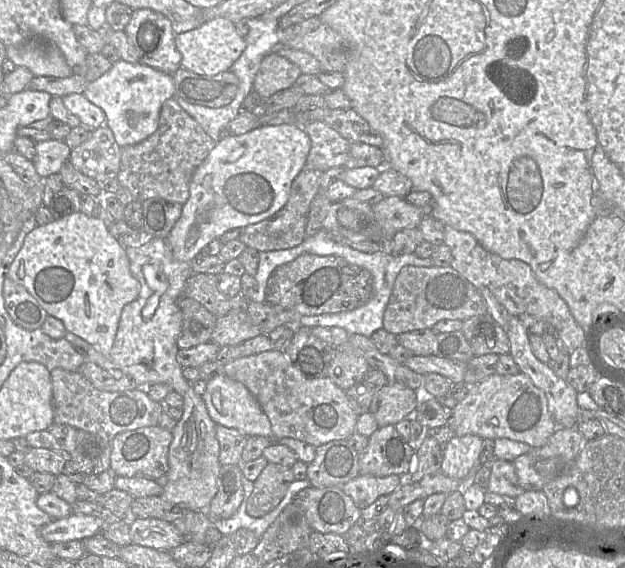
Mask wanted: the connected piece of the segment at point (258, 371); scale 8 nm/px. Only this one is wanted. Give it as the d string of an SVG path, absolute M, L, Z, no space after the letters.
M271 350L271 351L266 351L266 352L246 356L246 357L233 359L229 363L224 365L223 375L242 383L253 395L253 397L256 399L261 409L263 410L263 412L266 414L266 416L270 421L272 436L274 439L290 437L305 442L307 444L310 444L314 447L319 447L320 445L326 444L331 441L347 440L356 430L356 423L359 415L357 415L352 409L350 402L347 398L346 391L342 390L337 385L335 385L333 381L327 376L323 378L317 378L317 379L306 378L297 368L295 368L292 365L291 361L286 356L283 350Z

